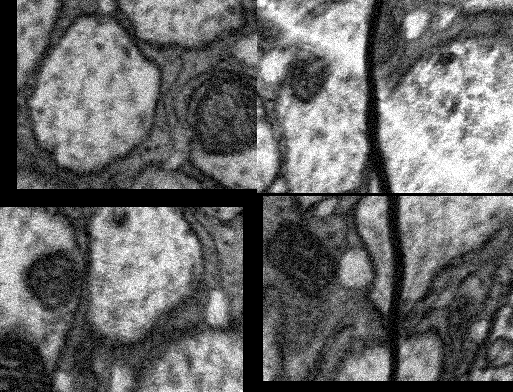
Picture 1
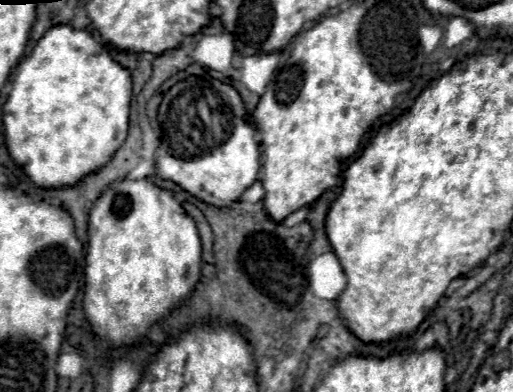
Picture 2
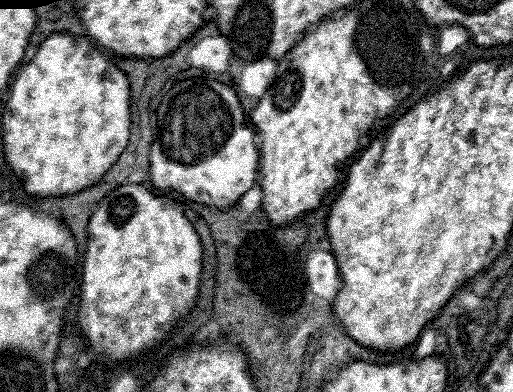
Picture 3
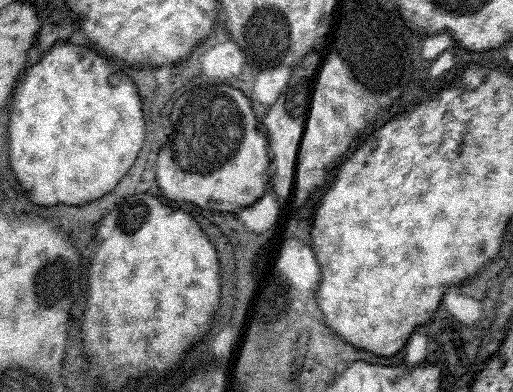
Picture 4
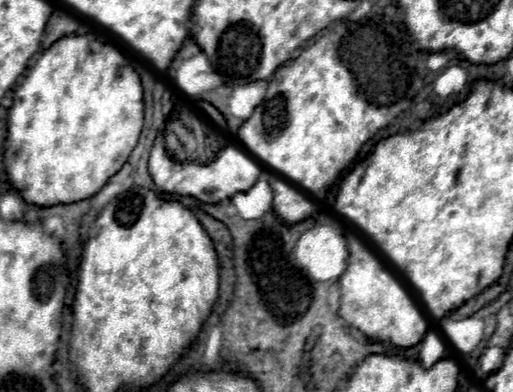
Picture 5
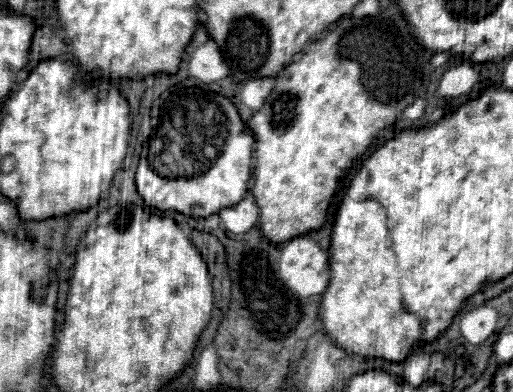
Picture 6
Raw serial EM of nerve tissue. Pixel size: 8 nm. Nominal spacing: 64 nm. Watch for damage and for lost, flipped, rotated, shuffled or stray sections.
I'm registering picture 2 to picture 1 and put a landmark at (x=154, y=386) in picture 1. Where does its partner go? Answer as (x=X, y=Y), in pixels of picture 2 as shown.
(x=153, y=370)

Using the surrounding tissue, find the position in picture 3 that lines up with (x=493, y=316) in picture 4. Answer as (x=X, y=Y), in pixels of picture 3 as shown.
(x=501, y=318)

